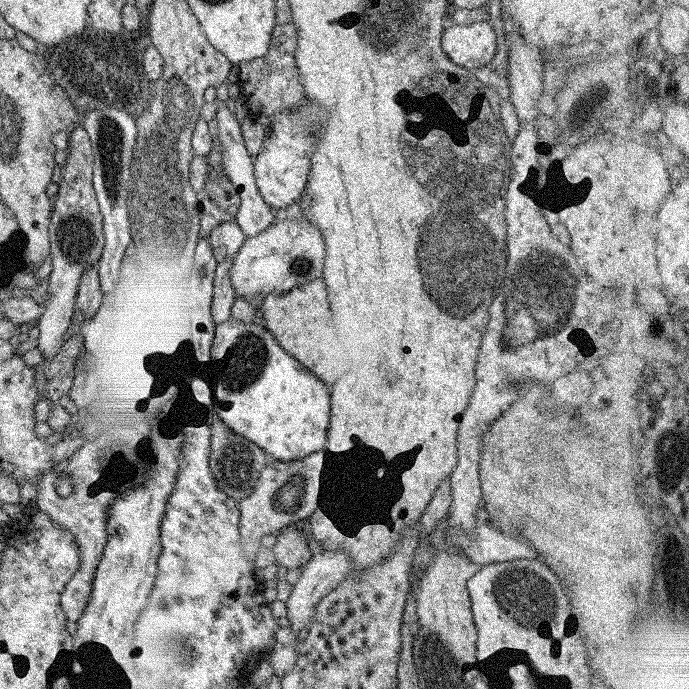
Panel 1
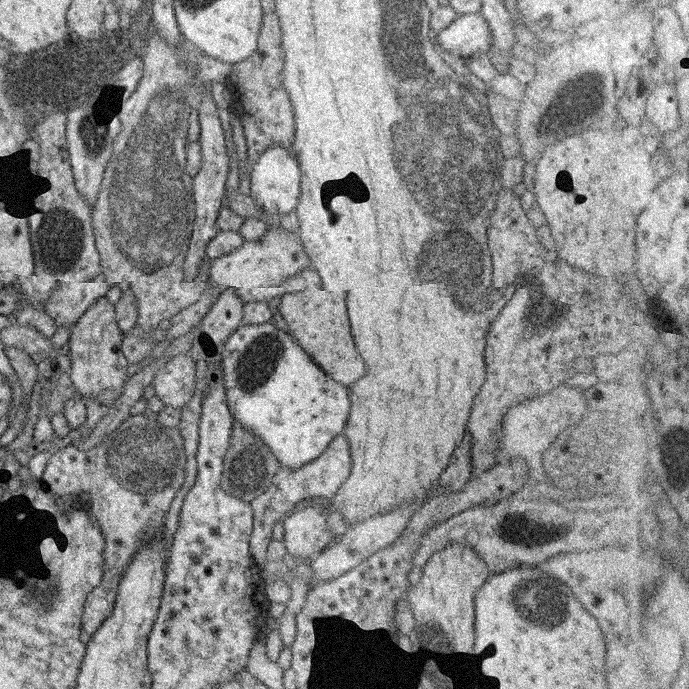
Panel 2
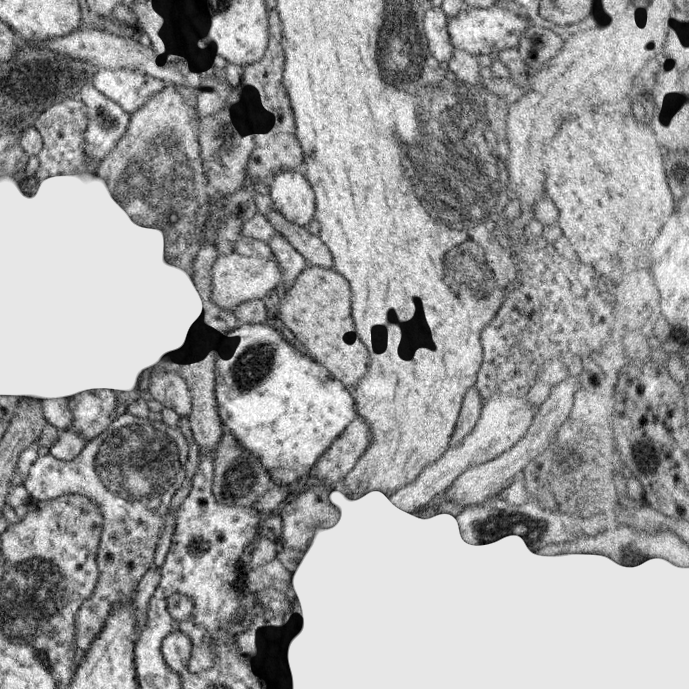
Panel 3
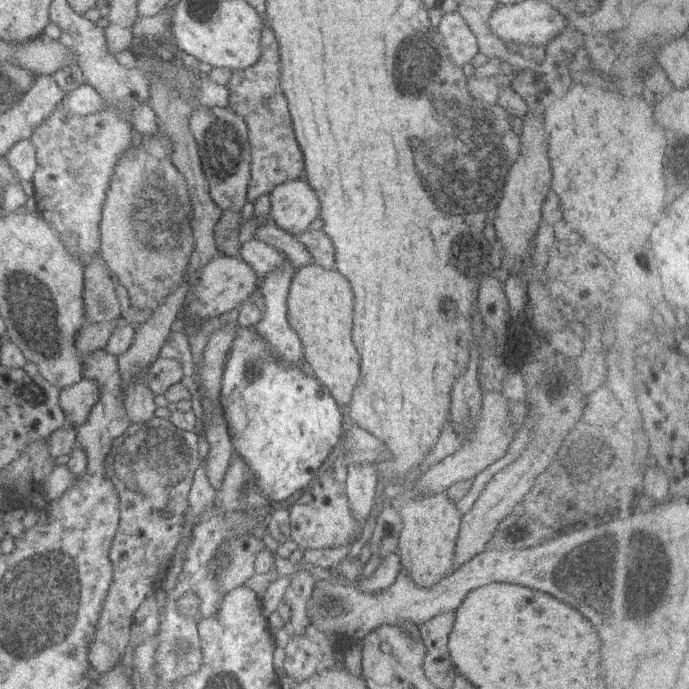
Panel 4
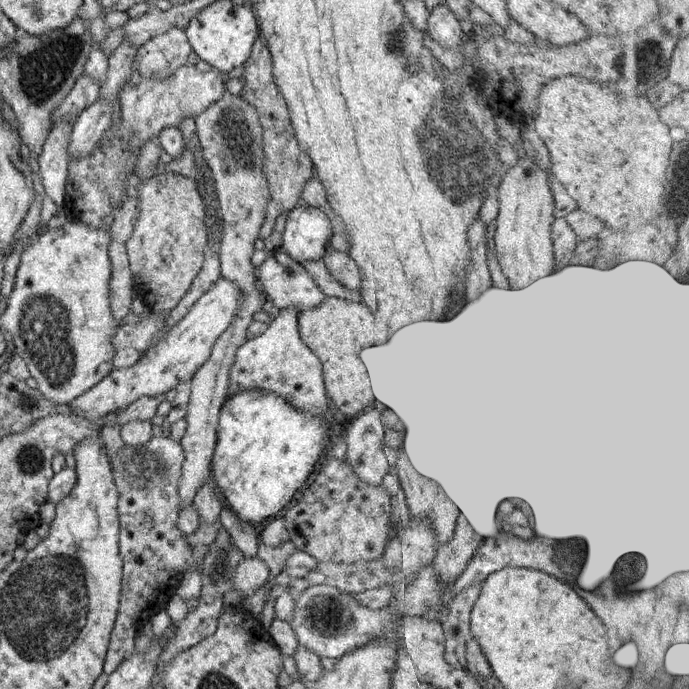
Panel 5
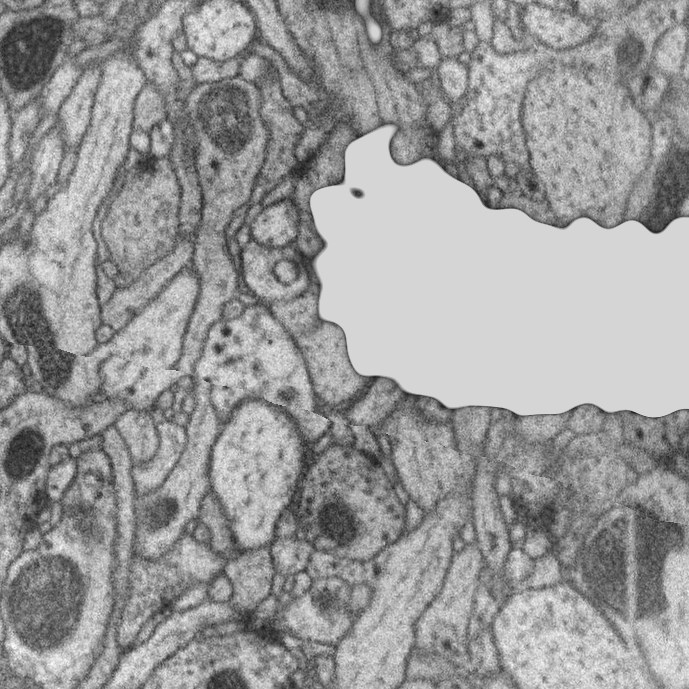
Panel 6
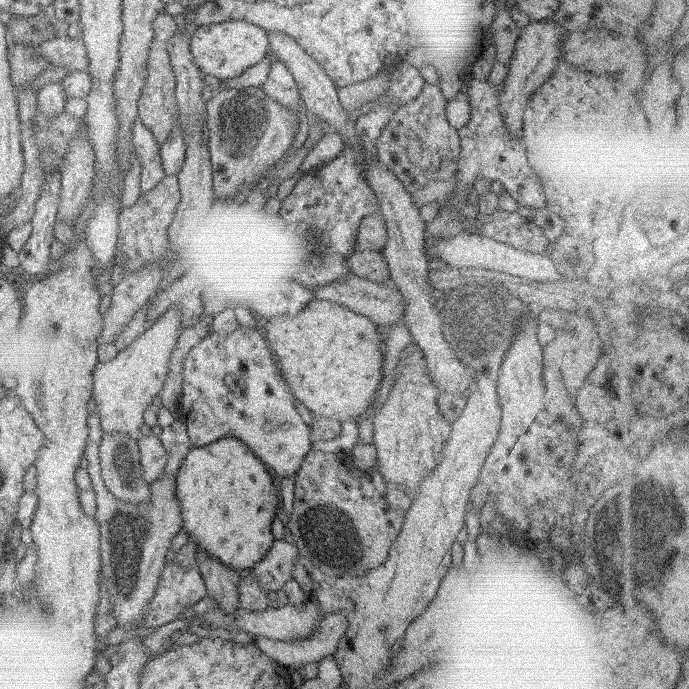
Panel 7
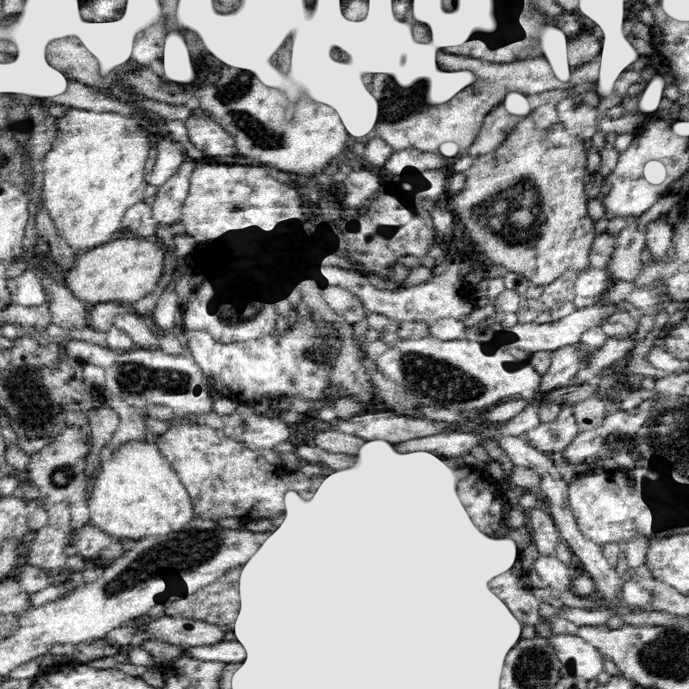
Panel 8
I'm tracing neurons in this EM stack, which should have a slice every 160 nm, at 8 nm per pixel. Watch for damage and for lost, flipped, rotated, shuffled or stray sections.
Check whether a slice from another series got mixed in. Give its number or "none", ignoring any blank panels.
8

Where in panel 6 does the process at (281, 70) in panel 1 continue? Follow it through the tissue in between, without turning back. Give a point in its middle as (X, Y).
(284, 130)

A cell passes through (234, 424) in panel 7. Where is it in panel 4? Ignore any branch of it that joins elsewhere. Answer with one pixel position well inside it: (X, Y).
(275, 329)

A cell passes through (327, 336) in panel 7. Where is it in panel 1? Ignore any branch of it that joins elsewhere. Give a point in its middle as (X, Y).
(300, 322)

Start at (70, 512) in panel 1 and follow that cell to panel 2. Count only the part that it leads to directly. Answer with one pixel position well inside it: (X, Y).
(131, 477)

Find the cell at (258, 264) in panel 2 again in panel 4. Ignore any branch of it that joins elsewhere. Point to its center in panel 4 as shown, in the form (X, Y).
(225, 282)

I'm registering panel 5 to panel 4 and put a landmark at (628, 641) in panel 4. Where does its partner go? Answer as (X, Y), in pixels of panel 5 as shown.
(621, 621)

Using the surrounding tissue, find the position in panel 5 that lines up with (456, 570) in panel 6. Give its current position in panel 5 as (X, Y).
(447, 552)

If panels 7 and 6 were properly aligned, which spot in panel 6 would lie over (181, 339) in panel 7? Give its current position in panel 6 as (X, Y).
(184, 324)

